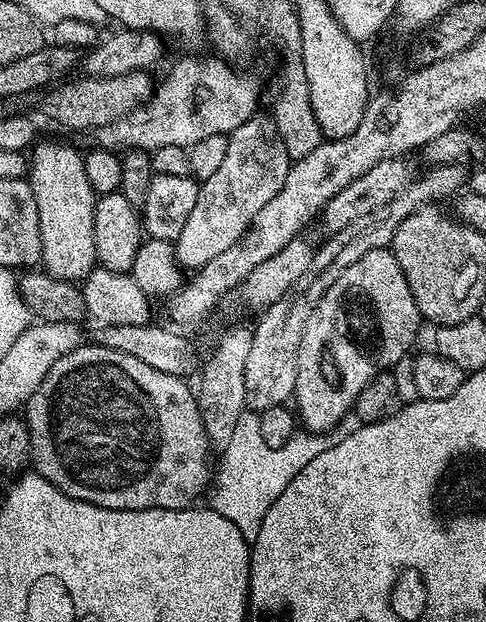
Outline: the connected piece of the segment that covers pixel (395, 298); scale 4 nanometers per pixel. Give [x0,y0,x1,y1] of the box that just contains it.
[294,249,422,432]

